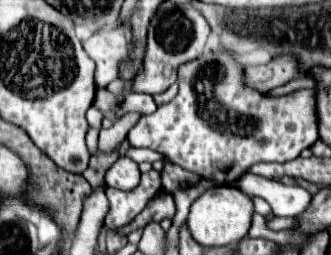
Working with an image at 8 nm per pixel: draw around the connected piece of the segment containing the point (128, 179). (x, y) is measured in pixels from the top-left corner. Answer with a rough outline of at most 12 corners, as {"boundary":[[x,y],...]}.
{"boundary":[[130,157],[106,171],[106,185],[130,191],[140,183],[138,163]]}

